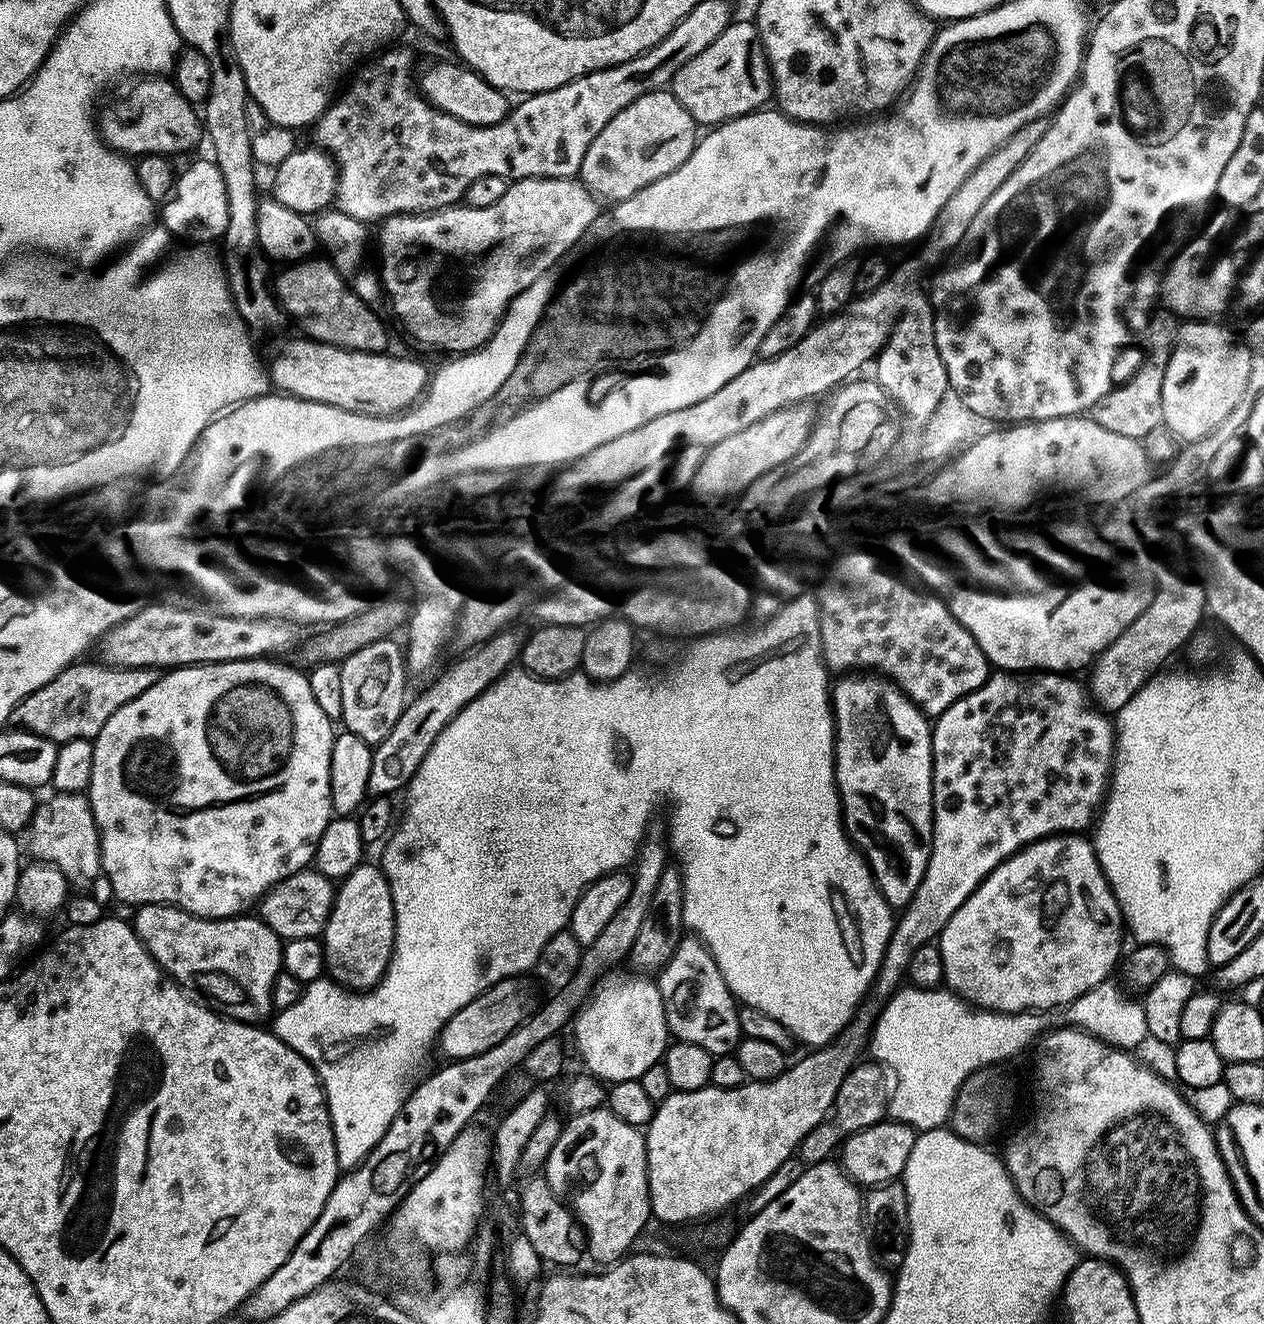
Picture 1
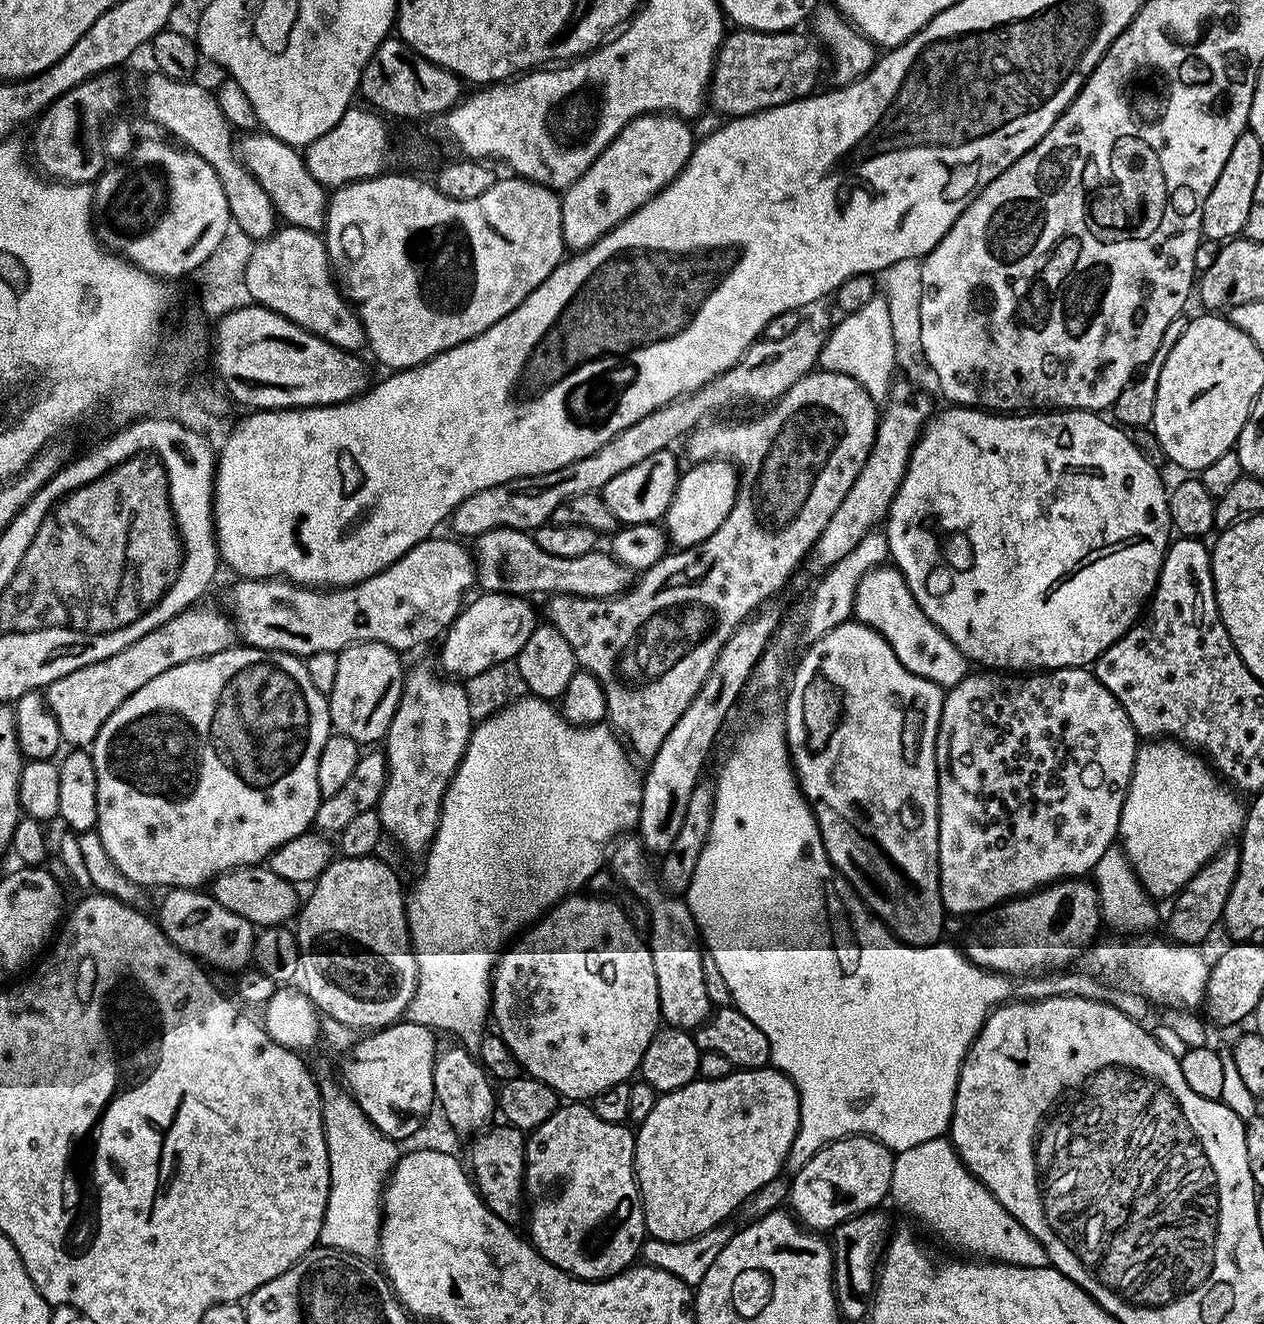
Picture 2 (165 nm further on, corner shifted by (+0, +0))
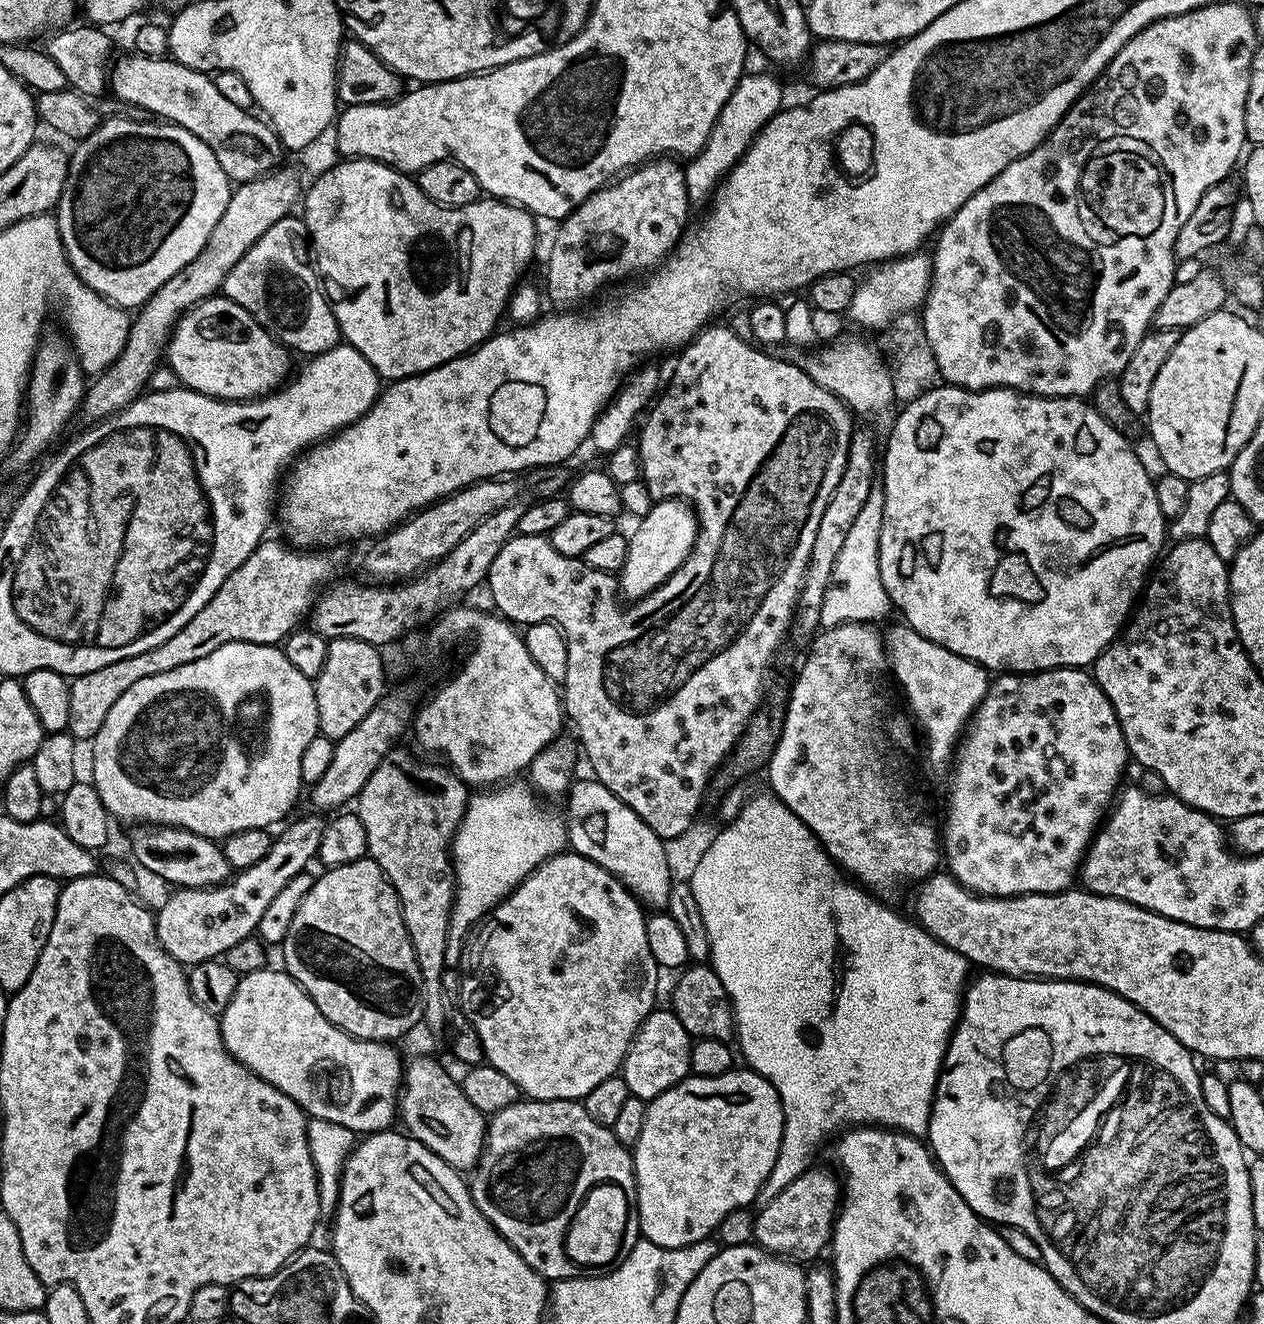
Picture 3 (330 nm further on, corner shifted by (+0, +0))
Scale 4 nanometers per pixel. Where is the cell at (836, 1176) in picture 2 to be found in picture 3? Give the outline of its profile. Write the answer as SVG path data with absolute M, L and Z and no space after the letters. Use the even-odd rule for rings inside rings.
M809 1167L786 1190L771 1193L764 1209L752 1224L751 1239L760 1248L773 1256L793 1262L815 1261L820 1251L829 1247L832 1239L832 1225L836 1223L838 1209L842 1203L842 1184L824 1168Z

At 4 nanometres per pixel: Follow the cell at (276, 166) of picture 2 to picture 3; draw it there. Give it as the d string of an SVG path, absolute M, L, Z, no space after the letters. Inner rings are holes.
M131 55L122 57L113 68L111 65L110 92L112 88L122 103L141 108L144 111L141 113L176 124L202 138L202 142L214 150L214 158L218 158L218 166L222 166L229 181L253 180L281 163L282 145L271 124L259 115L251 116L253 113L249 109L230 102L209 73L182 66L171 58Z

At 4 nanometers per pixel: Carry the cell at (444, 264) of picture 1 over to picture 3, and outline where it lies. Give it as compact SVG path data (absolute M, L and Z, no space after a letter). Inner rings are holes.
M344 158L333 168L328 168L312 185L307 185L306 195L302 200L304 213L302 219L306 225L307 235L312 236L312 248L316 251L315 267L322 277L322 287L331 303L332 313L340 327L340 335L352 347L370 362L370 366L376 368L385 381L404 380L407 376L414 376L421 372L429 372L437 368L439 364L450 362L454 358L466 355L473 348L480 347L489 336L497 331L500 316L505 315L508 301L512 298L514 289L521 283L524 271L536 252L536 224L532 213L524 208L518 208L515 204L509 204L506 200L495 198L481 198L470 202L470 206L458 206L447 208L436 204L416 185L411 175L399 172L391 168L389 164L380 164L376 160L357 160Z

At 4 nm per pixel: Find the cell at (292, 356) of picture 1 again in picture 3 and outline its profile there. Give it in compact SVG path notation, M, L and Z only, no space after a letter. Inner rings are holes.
M217 294L201 304L196 304L190 311L181 316L166 349L166 364L177 375L179 383L193 392L201 392L203 396L214 396L218 400L255 400L275 392L289 379L289 349L279 340L272 337L263 326L256 321L238 302Z

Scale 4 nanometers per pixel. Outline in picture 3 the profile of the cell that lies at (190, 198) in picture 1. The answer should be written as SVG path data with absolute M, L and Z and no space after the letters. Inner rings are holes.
M116 116L113 120L101 119L100 125L73 147L76 149L71 149L68 177L60 195L60 202L54 209L64 253L68 256L68 265L76 271L76 277L86 286L90 286L90 290L97 292L103 300L125 310L139 309L140 305L145 304L159 290L162 282L174 278L178 270L198 258L202 246L206 246L206 238L210 238L210 230L218 226L218 218L222 218L222 210L226 210L226 202L230 202L233 189L222 166L218 166L218 158L214 158L214 150L210 150L210 146L206 146L202 138L190 134L190 130L180 128L176 124L153 122L148 118L140 119L144 120L131 120L128 116Z

